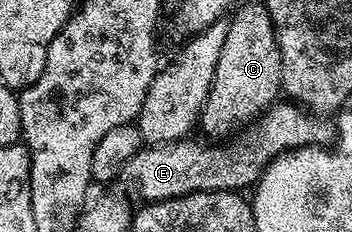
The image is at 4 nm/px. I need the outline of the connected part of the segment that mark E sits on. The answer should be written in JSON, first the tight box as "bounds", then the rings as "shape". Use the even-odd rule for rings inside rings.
{"bounds":[122,102,334,202],"shape":[[[295,102],[283,103],[272,104],[231,142],[199,144],[198,141],[192,140],[193,138],[185,138],[169,144],[141,147],[140,152],[134,154],[130,162],[126,162],[122,180],[125,180],[144,202],[169,200],[195,192],[244,190],[247,184],[248,187],[255,185],[260,173],[275,156],[290,152],[293,148],[328,146],[333,143],[334,128],[333,125],[332,128],[328,125],[327,119],[313,118]]]}

